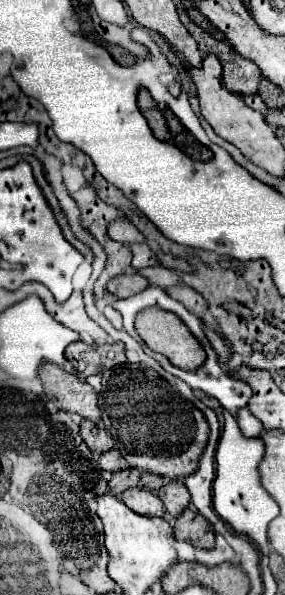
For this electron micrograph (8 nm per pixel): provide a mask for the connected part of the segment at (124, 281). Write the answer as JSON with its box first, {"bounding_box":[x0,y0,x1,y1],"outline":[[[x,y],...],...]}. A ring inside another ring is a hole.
{"bounding_box":[107,272,149,298],"outline":[[[135,272],[135,274],[121,274],[121,276],[113,278],[107,284],[107,290],[117,298],[129,298],[129,296],[145,290],[147,286],[149,286],[149,280],[145,276],[141,276],[139,272]]]}

